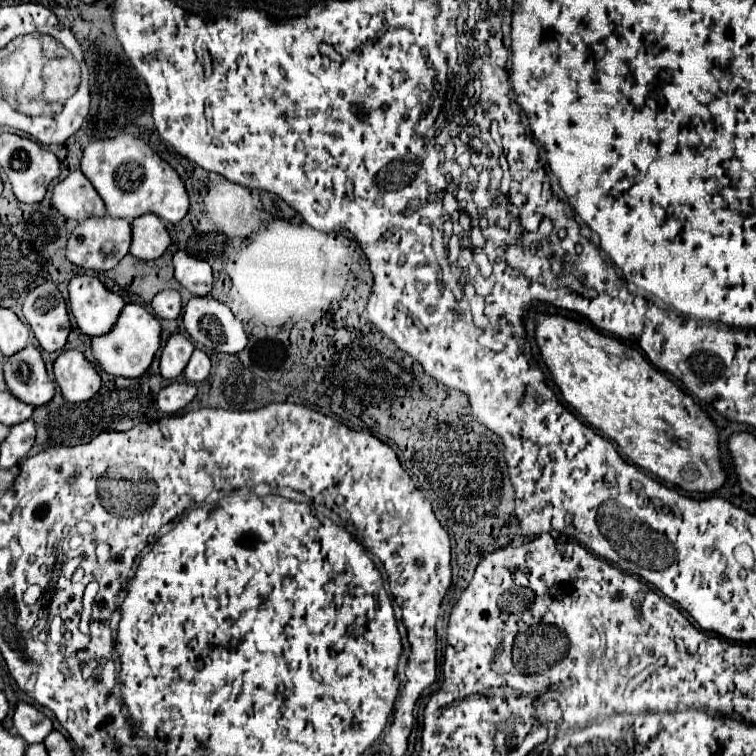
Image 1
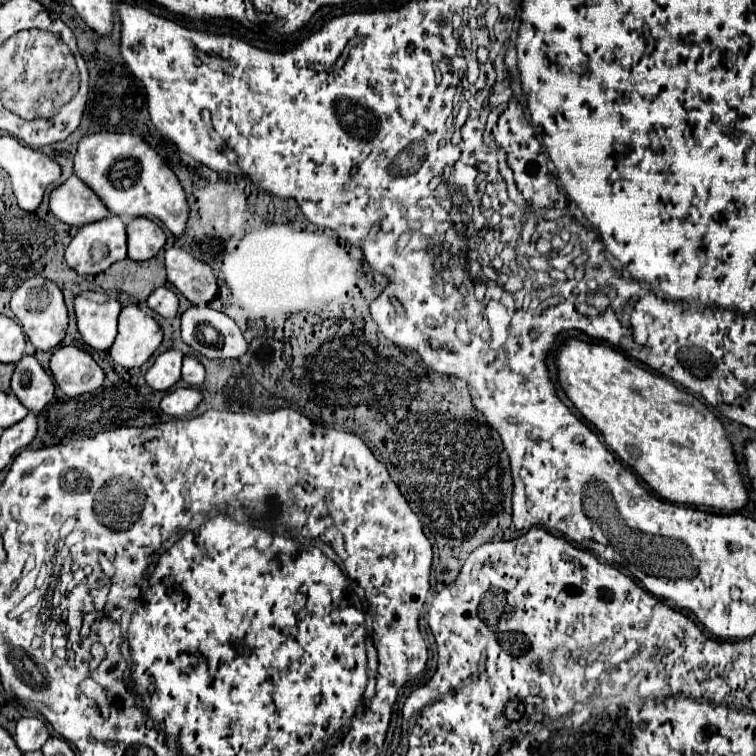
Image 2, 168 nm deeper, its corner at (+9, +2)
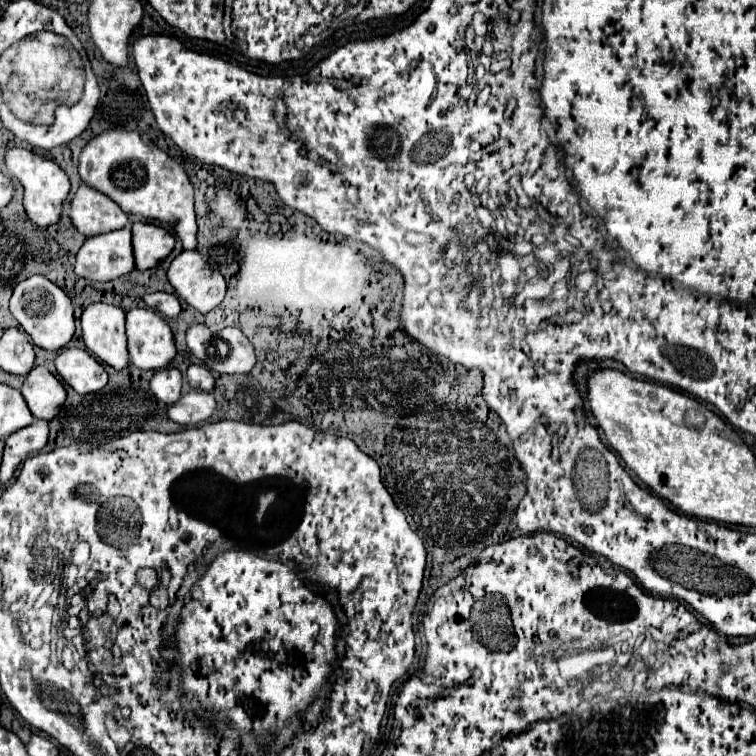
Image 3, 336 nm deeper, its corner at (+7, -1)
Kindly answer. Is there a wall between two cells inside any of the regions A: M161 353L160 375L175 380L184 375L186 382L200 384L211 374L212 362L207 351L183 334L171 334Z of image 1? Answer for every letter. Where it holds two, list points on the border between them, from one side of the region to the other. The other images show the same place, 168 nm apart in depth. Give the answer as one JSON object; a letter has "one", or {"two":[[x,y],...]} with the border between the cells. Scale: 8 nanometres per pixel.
{"A":{"two":[[197,346],[186,362],[182,374]]}}

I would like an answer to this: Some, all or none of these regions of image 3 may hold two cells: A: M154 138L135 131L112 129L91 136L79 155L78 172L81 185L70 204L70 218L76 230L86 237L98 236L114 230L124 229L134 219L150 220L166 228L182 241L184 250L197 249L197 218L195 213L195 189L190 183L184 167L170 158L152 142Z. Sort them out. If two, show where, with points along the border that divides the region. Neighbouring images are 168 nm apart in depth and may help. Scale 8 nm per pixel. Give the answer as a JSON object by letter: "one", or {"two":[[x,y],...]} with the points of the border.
{"A":{"two":[[81,183],[86,183],[103,192],[130,217]]}}

